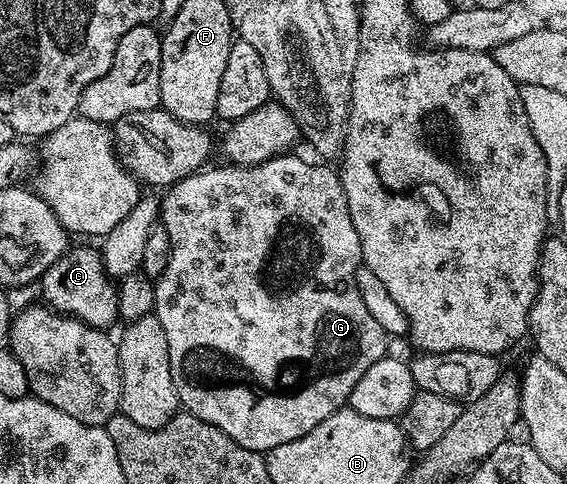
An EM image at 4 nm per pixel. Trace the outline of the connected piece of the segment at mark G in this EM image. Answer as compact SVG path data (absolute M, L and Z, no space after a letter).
M284 152L255 166L212 165L175 183L161 198L161 228L169 236L171 251L165 272L154 279L153 313L157 320L161 320L161 329L165 331L165 341L169 344L169 368L182 409L221 428L221 432L241 444L241 448L260 452L277 448L277 444L289 444L289 440L301 440L301 436L313 432L321 420L329 420L333 412L344 409L351 401L357 380L361 380L365 371L388 353L389 335L377 320L373 320L361 300L361 292L357 290L357 272L363 265L361 240L357 228L353 228L353 216L349 216L349 204L338 173L327 167L330 165L306 162L303 158L294 158L293 154Z

